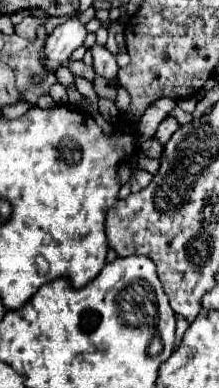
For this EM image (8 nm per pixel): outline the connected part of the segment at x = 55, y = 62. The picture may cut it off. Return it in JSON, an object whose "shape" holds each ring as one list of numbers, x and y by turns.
{"shape":[[70,17,66,23,58,25,46,39,44,45,44,71,54,73,62,63,68,61,72,51,76,51,86,39,86,29,78,17]]}

